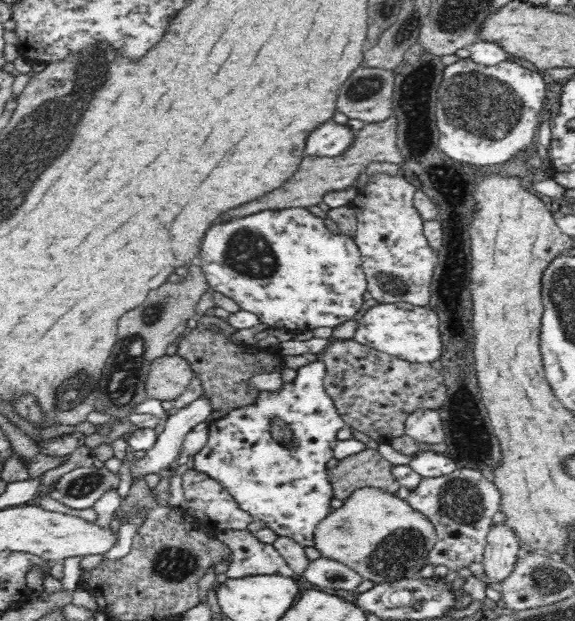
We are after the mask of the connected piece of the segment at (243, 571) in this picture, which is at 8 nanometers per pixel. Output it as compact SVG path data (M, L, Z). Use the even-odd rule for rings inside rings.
M227 530L217 535L232 551L232 562L226 575L241 579L252 575L282 575L291 577L294 571L273 544L263 543L247 530Z

